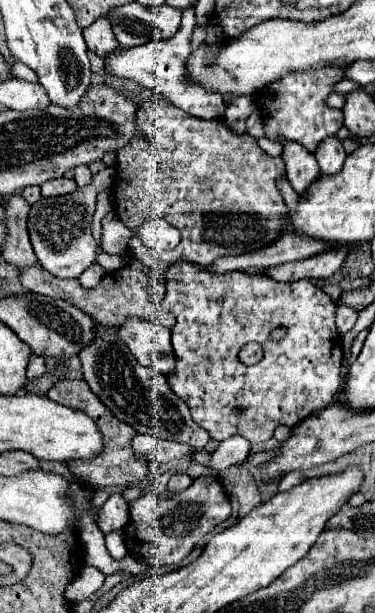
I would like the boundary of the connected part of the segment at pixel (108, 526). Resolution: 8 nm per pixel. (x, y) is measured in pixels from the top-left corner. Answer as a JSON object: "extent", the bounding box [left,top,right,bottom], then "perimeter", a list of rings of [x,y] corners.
{"extent":[105,494,129,534],"perimeter":[[[111,494],[105,502],[105,534],[121,530],[129,522],[129,504],[121,494]]]}

